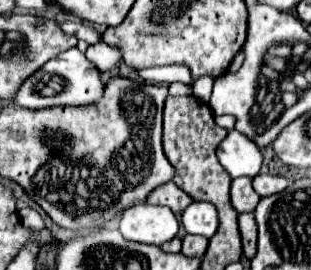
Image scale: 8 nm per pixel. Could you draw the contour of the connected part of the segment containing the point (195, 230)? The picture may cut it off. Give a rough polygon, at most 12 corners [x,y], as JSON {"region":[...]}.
{"region":[[193,202],[181,214],[189,234],[211,238],[217,210],[211,202]]}

